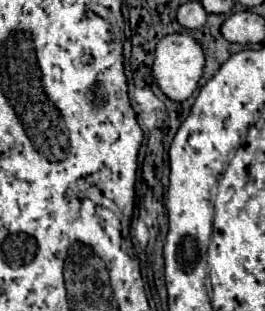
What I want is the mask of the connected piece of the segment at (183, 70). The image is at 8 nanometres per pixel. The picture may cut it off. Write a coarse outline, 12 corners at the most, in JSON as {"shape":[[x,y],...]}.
{"shape":[[188,34],[156,46],[154,80],[176,102],[204,72],[204,50]]}

